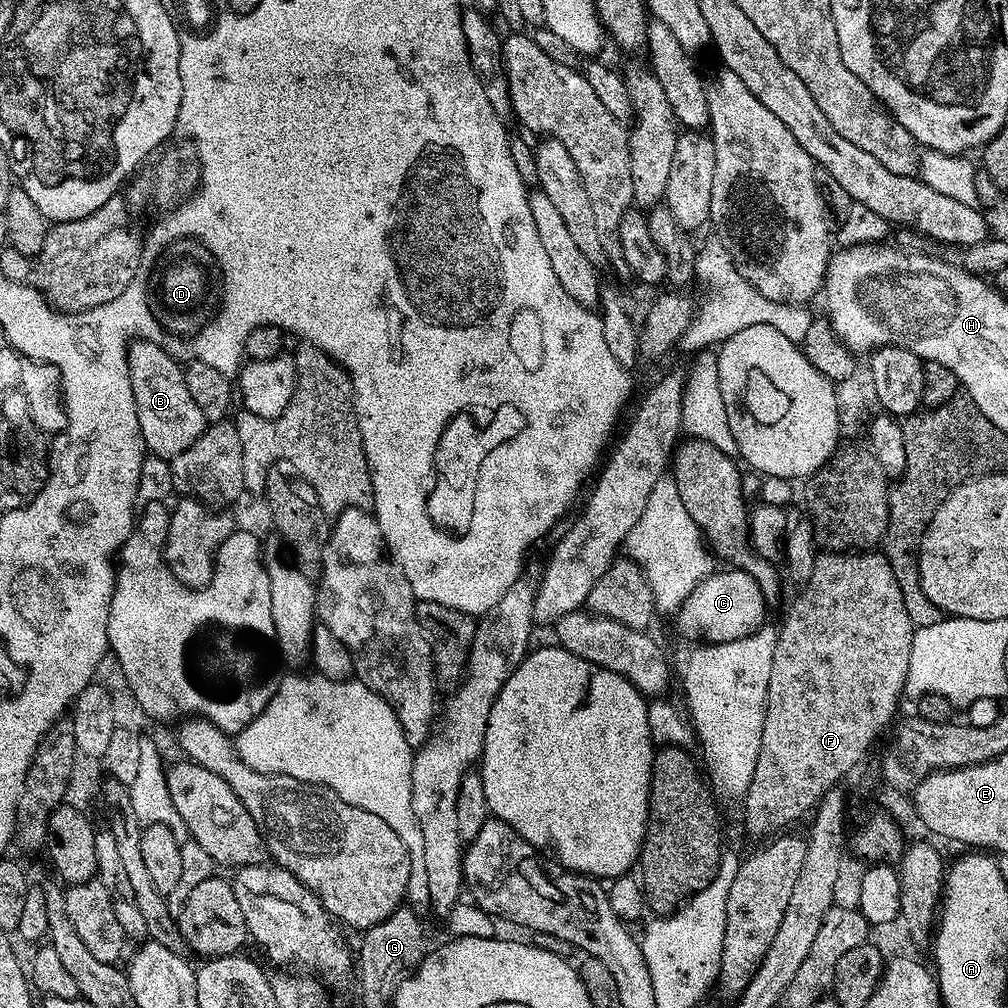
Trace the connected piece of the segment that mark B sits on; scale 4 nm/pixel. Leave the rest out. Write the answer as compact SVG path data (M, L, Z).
M139 338L129 343L130 382L128 386L134 390L134 402L138 410L138 426L144 439L145 449L153 456L171 458L182 454L182 450L186 450L186 446L193 444L206 431L206 421L202 410L198 410L198 405L194 403L194 398L190 398L190 390L186 390L186 378L182 364L179 364L166 349L159 348L156 343L155 339L142 340Z

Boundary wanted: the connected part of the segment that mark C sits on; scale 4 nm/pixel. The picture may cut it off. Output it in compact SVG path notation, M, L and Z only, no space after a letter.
M739 570L713 571L689 594L686 602L674 613L676 628L688 640L700 640L710 644L737 642L763 629L766 605L758 582L750 574Z

